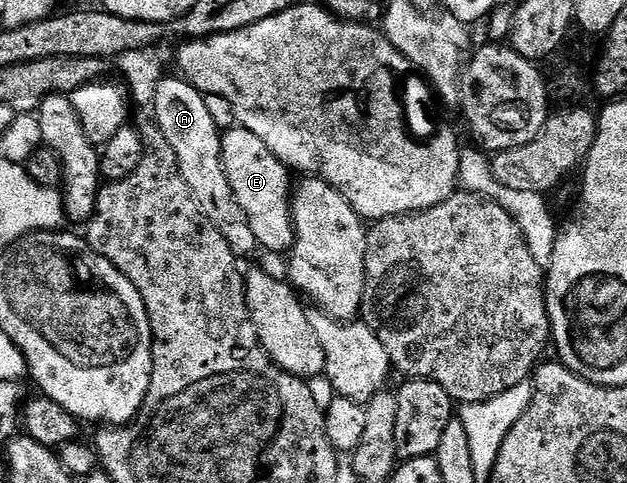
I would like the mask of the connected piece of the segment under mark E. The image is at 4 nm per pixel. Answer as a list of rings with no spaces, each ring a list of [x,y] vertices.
[[[233,127],[222,133],[221,162],[225,170],[225,178],[229,178],[229,186],[233,186],[233,198],[241,210],[245,210],[245,218],[249,218],[249,226],[255,235],[255,243],[267,252],[290,253],[294,246],[294,218],[291,216],[291,200],[293,193],[292,173],[282,162],[247,128]]]

